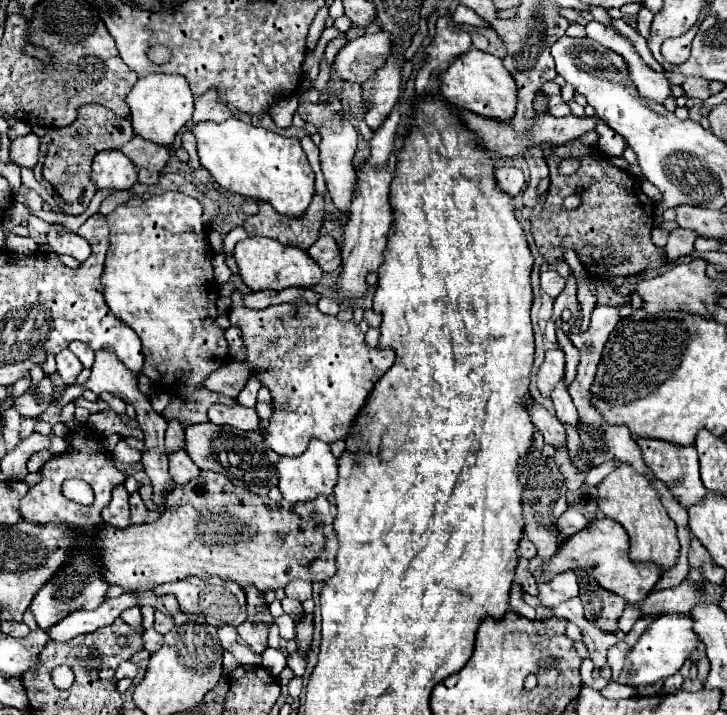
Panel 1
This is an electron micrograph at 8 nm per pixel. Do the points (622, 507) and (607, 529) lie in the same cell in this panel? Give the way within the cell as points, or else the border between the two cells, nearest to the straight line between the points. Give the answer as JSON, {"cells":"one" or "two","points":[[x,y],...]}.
{"cells":"two","points":[[606,517],[619,522],[626,529],[629,536],[628,556],[633,563],[643,564],[651,562],[661,566],[663,573]]}

